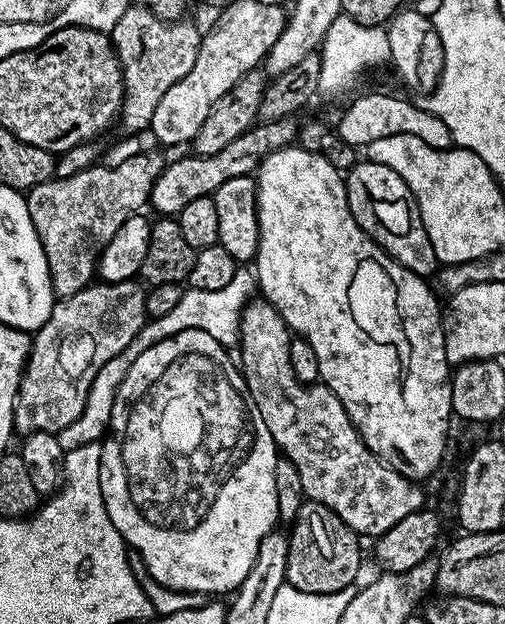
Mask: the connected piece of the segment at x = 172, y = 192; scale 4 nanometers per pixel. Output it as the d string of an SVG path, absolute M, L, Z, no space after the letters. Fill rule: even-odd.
M290 116L271 120L270 122L258 121L239 140L231 140L227 148L215 152L215 156L203 156L190 153L189 158L177 158L173 163L166 165L155 180L149 193L149 202L161 216L176 216L180 214L191 200L208 198L219 188L219 184L227 184L227 180L235 180L235 176L250 176L260 166L261 162L271 152L282 150L297 142L299 122L296 117Z

